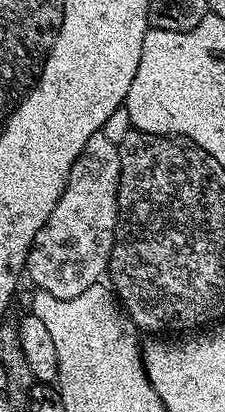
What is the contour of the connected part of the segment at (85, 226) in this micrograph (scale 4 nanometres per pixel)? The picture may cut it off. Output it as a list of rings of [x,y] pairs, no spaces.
[[[103,132],[90,136],[90,140],[86,140],[86,144],[82,148],[78,160],[74,160],[74,164],[70,168],[66,188],[62,192],[58,204],[54,204],[54,212],[50,212],[46,224],[42,224],[38,236],[34,236],[34,244],[28,253],[26,278],[33,282],[36,290],[50,292],[50,296],[70,298],[78,292],[86,292],[86,288],[97,285],[105,277],[116,231],[119,183],[119,145],[106,140]]]

